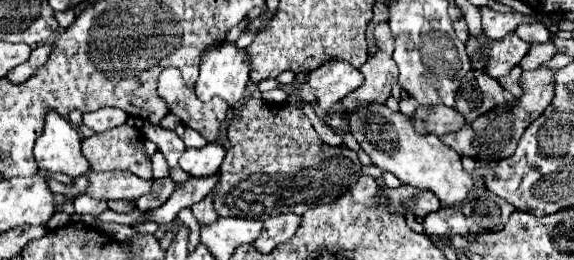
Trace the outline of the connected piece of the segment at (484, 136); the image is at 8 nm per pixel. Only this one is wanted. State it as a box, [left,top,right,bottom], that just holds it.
[471,68,555,166]

